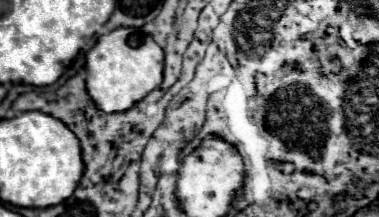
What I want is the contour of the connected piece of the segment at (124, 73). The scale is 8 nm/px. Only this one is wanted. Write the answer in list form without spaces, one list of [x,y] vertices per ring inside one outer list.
[[[116,28],[110,34],[100,36],[96,46],[86,54],[86,90],[102,112],[124,112],[162,84],[162,70],[164,70],[164,52],[152,40],[150,34],[142,32],[140,28]]]

